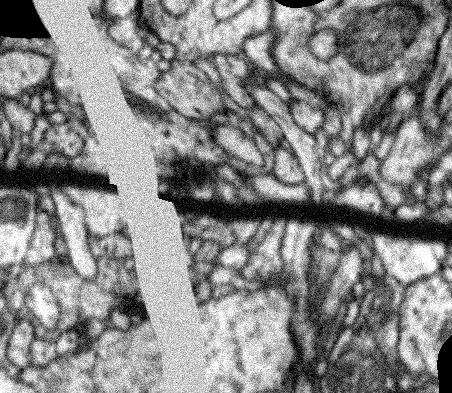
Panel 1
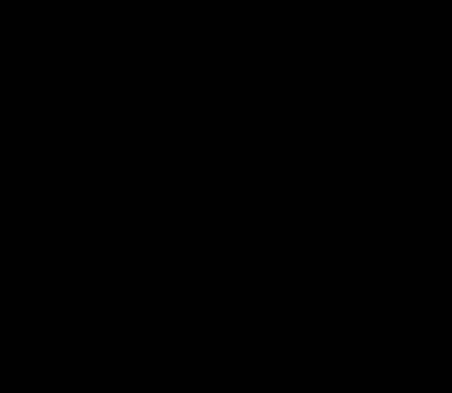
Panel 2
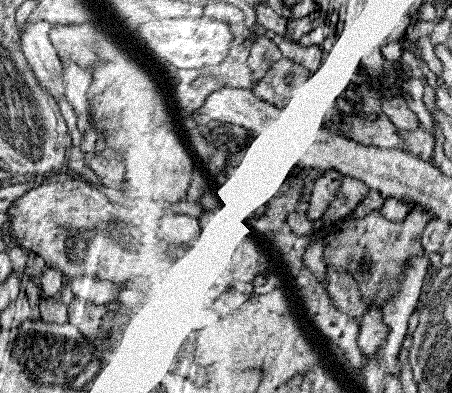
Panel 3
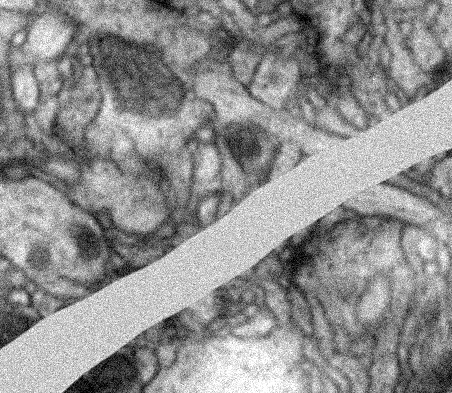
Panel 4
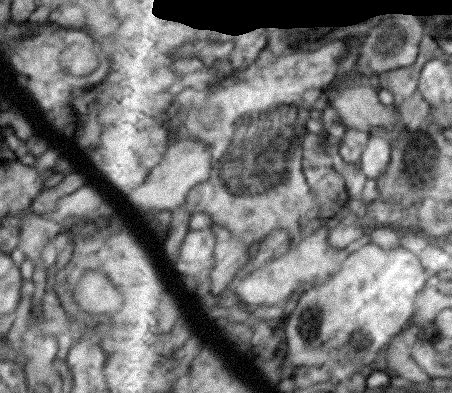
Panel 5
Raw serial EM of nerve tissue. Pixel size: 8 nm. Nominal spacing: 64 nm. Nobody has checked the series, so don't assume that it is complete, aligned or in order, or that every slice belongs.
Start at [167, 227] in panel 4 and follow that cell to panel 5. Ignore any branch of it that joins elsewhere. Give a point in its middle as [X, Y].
[274, 315]

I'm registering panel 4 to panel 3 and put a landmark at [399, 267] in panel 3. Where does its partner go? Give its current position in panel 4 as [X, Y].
[384, 280]

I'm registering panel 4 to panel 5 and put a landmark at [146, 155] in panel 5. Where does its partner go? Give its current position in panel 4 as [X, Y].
[248, 74]

